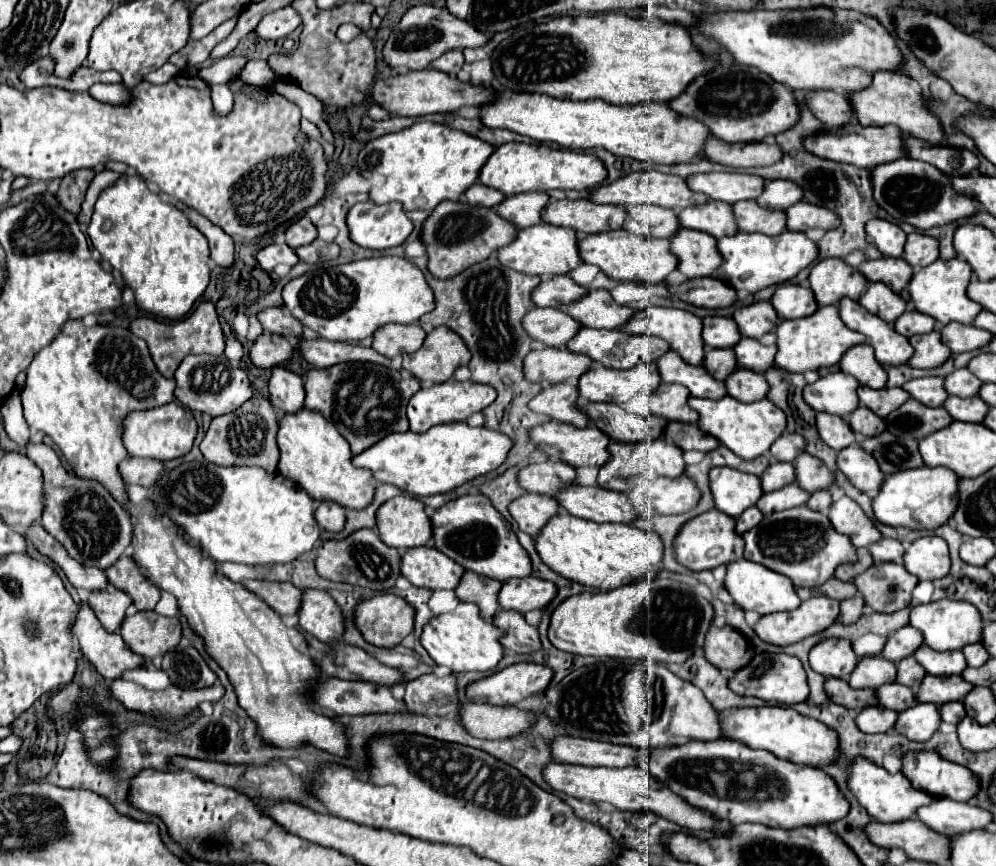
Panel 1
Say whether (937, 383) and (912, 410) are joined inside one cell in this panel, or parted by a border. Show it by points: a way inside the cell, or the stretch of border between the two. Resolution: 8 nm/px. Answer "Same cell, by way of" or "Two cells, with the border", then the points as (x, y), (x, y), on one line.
Two cells, with the border (912, 397), (915, 398), (915, 400), (918, 400), (919, 402), (925, 404), (925, 406), (930, 406), (933, 408), (944, 407)

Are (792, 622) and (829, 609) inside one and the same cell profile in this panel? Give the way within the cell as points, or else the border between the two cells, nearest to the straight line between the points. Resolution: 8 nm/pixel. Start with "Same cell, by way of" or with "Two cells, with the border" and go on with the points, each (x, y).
Same cell, by way of (809, 609)

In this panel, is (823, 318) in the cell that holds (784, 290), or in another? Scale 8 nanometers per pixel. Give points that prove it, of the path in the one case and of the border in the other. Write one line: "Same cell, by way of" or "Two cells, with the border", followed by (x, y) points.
Two cells, with the border (781, 320), (792, 320), (812, 316), (820, 308), (820, 306)

